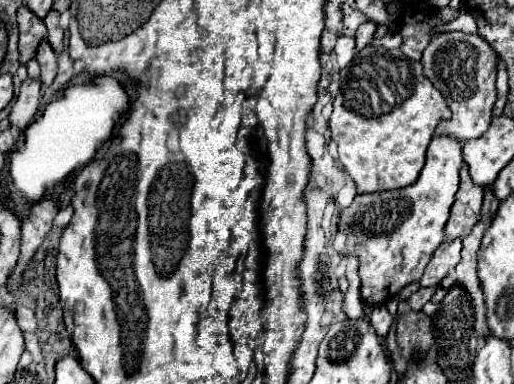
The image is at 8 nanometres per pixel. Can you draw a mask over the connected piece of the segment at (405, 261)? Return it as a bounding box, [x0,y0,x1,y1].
[341,135,463,305]

